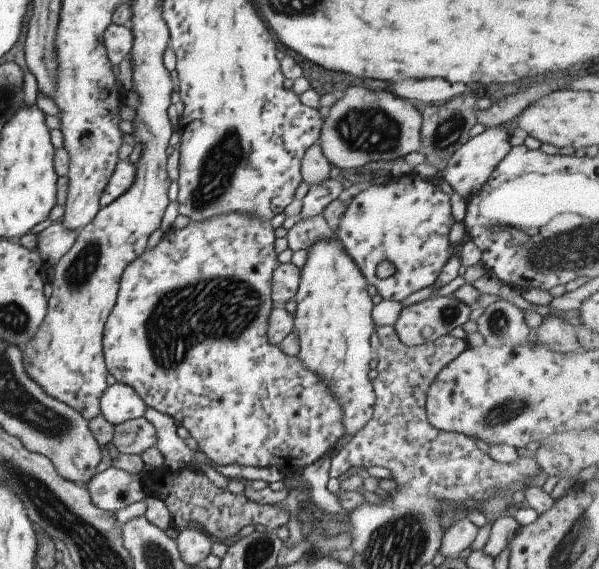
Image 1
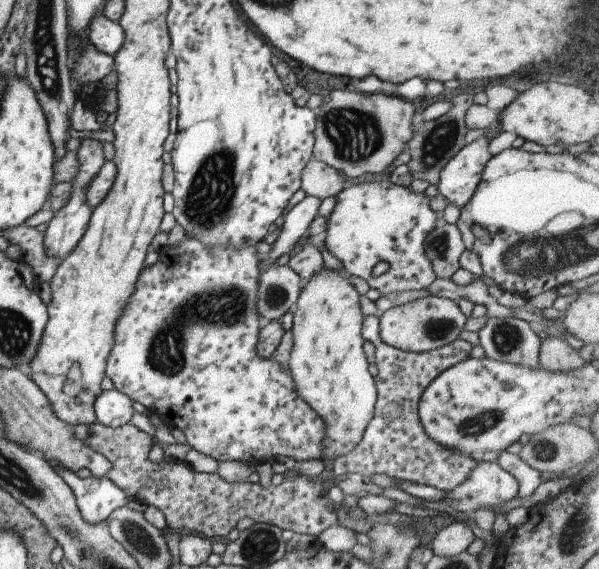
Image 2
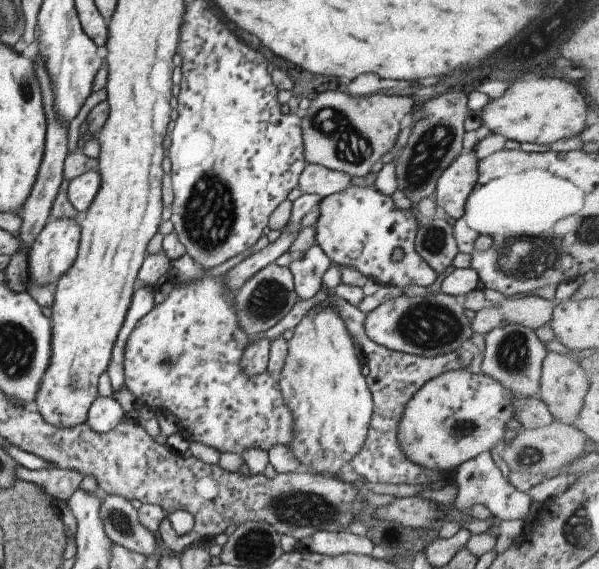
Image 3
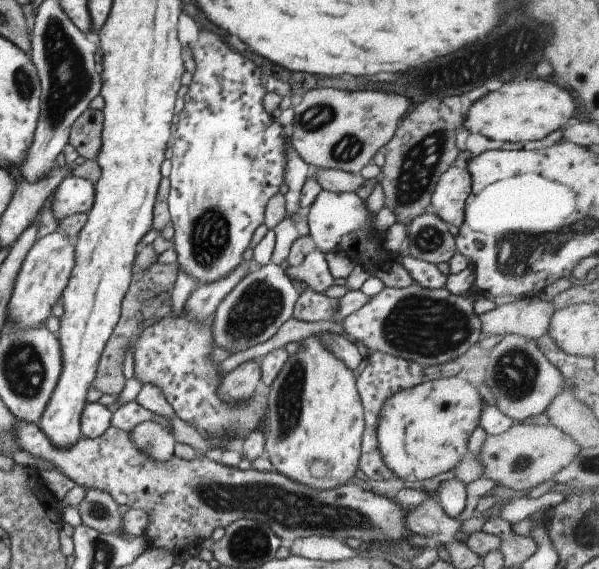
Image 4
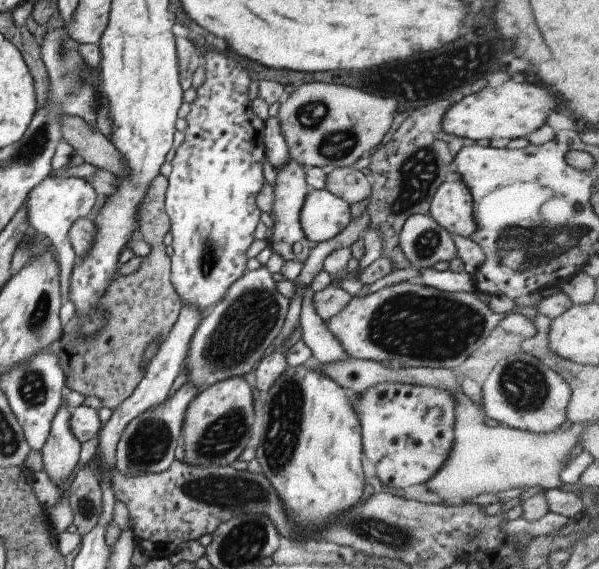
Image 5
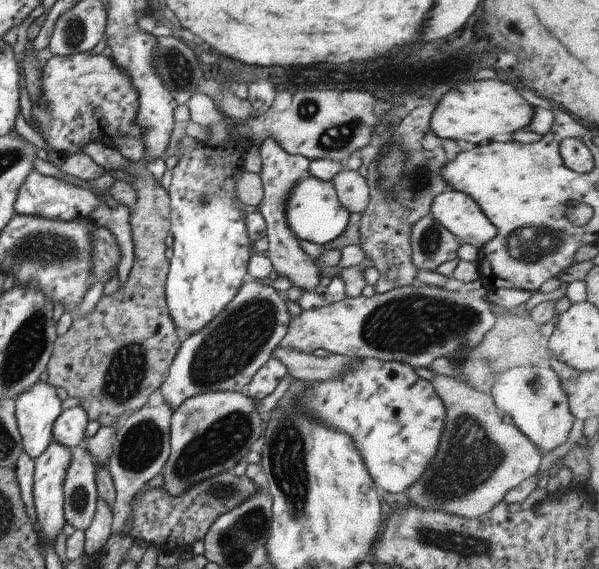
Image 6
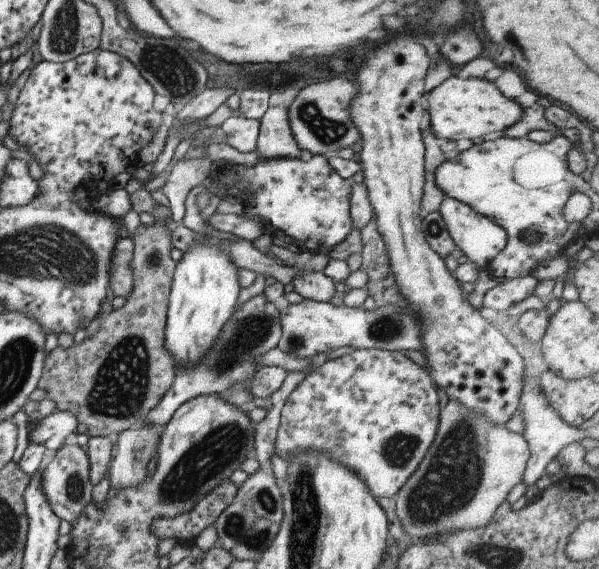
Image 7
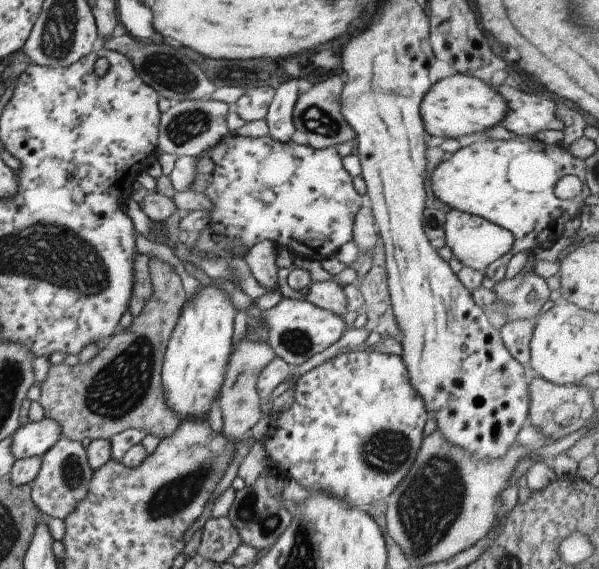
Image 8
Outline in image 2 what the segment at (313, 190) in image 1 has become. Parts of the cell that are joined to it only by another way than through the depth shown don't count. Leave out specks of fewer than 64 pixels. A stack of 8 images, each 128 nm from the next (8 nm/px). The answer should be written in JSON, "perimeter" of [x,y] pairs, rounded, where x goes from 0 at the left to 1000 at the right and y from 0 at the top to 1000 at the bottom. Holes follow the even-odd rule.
{"perimeter":[[[509,343],[503,353],[471,380],[472,394],[462,418],[449,429],[452,438],[434,450],[432,478],[439,478],[446,471],[446,464],[459,460],[466,450],[484,446],[489,441],[516,401],[519,387],[529,381],[536,353],[533,348]]]}

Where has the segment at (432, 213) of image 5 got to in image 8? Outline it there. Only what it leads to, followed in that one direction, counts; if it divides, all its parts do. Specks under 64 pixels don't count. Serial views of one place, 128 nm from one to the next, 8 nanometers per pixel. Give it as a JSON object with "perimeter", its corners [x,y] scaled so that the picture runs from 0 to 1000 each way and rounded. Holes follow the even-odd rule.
{"perimeter":[[[746,366],[741,376],[741,425],[755,448],[773,466],[793,476],[810,476],[816,464],[830,459],[853,441],[856,431],[855,413],[840,401],[808,387],[806,383],[776,373]]]}

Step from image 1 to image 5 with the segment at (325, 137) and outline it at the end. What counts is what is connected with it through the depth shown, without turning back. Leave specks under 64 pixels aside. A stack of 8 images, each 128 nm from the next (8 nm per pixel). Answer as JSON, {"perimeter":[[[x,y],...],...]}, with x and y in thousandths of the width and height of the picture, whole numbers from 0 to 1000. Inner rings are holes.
{"perimeter":[[[506,148],[482,170],[466,179],[459,207],[466,214],[466,228],[477,251],[481,274],[504,293],[536,293],[538,297],[586,293],[601,274],[609,274],[636,250],[653,211],[663,197],[663,179],[643,169],[623,169],[583,151],[559,148]]]}

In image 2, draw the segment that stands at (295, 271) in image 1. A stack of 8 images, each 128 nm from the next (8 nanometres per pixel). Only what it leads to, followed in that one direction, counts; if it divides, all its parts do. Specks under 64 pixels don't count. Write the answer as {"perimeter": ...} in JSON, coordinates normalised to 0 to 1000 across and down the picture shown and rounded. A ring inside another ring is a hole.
{"perimeter":[[[462,462],[432,482],[429,513],[426,513],[426,545],[432,566],[444,568],[454,562],[466,564],[476,548],[487,545],[501,515],[501,489],[479,466],[466,467]]]}

